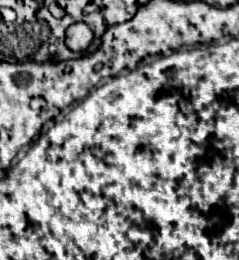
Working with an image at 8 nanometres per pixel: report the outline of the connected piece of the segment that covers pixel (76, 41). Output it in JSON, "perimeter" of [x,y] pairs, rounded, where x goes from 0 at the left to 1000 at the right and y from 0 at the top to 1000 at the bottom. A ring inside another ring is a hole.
{"perimeter":[[[318,85],[276,115],[276,177],[301,200],[351,200],[385,169],[385,115],[351,85]]]}

